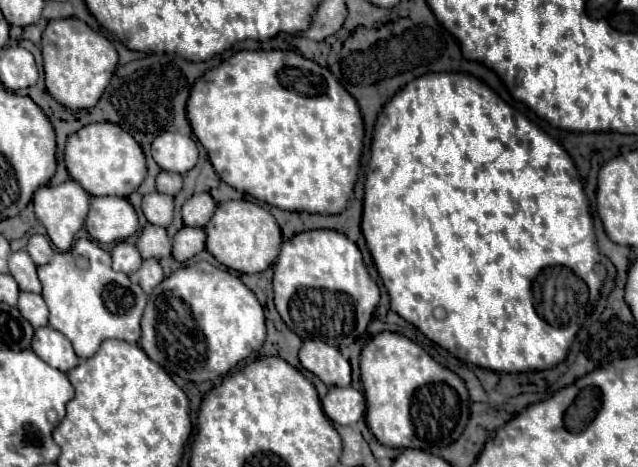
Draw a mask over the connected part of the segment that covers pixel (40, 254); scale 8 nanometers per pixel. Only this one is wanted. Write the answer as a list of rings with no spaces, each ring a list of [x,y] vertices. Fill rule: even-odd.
[[[36,234],[36,236],[30,238],[26,250],[28,250],[28,254],[30,254],[30,258],[34,260],[36,266],[48,264],[52,260],[52,254],[54,254],[50,240],[46,236],[40,236],[40,234]]]

